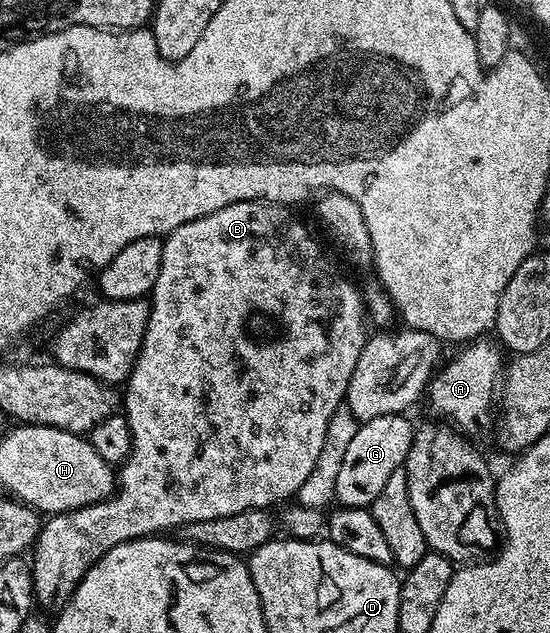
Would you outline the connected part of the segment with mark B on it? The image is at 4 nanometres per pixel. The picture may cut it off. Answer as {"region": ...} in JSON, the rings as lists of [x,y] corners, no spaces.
{"region":[[[242,201],[241,203],[233,203],[221,207],[217,211],[213,211],[204,217],[193,219],[189,223],[185,223],[181,227],[177,227],[172,233],[166,234],[163,241],[163,255],[161,261],[161,275],[157,275],[157,283],[150,291],[149,304],[151,306],[151,314],[149,315],[149,323],[147,330],[143,336],[143,342],[139,348],[139,354],[135,356],[135,366],[131,369],[131,376],[125,382],[125,416],[129,427],[131,428],[131,454],[127,460],[123,462],[117,473],[117,488],[111,496],[106,497],[103,501],[98,501],[92,505],[86,505],[80,509],[74,509],[68,513],[57,513],[48,516],[42,522],[39,535],[35,538],[33,546],[33,554],[30,558],[31,574],[33,575],[33,583],[35,584],[35,599],[41,606],[44,605],[52,611],[58,610],[67,604],[67,600],[71,598],[71,594],[75,592],[76,587],[81,583],[81,579],[85,579],[85,575],[100,561],[107,552],[113,547],[117,547],[126,541],[135,541],[138,537],[150,537],[152,535],[164,534],[167,530],[176,527],[182,527],[189,523],[195,523],[201,519],[221,519],[221,515],[237,515],[237,511],[245,511],[246,509],[267,509],[271,507],[274,501],[278,503],[286,502],[288,499],[294,498],[298,489],[309,473],[313,471],[313,467],[317,464],[317,457],[321,453],[321,447],[324,446],[325,433],[329,428],[330,417],[337,409],[344,404],[347,388],[349,387],[349,379],[353,376],[353,371],[357,365],[357,359],[361,356],[362,348],[365,347],[369,338],[369,318],[365,312],[365,297],[359,289],[327,258],[325,250],[319,246],[319,241],[313,234],[307,230],[307,225],[299,217],[294,217],[292,210],[285,205],[275,205],[272,201]]]}

